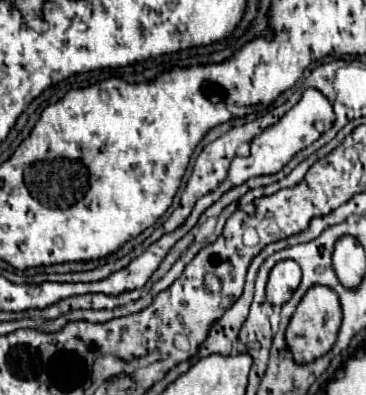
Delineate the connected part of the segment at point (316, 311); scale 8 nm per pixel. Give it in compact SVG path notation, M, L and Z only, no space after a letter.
M329 286L309 288L307 294L303 296L303 300L299 302L295 314L291 316L291 322L289 322L287 332L285 332L287 346L289 346L295 362L307 364L307 362L313 362L315 358L327 354L337 340L341 318L343 318L343 314L341 314L339 296Z

